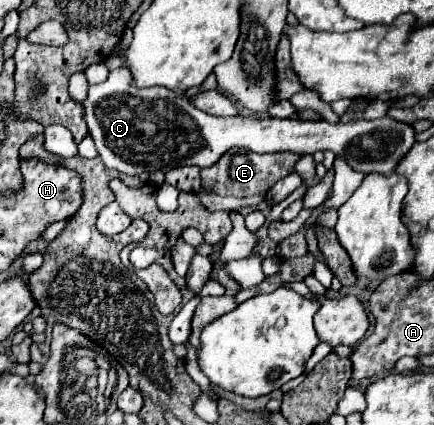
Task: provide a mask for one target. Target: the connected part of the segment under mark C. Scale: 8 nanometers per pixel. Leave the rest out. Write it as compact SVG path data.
M117 68L101 84L89 86L87 98L81 102L83 118L89 134L99 150L105 166L127 174L139 176L143 172L169 172L179 166L213 166L231 148L245 148L259 154L267 152L295 152L313 154L317 150L331 150L343 156L357 172L391 174L401 158L415 144L415 132L409 124L397 122L389 116L377 120L357 120L349 124L297 122L297 118L219 118L197 110L185 96L165 88L135 88L129 86L129 70Z

